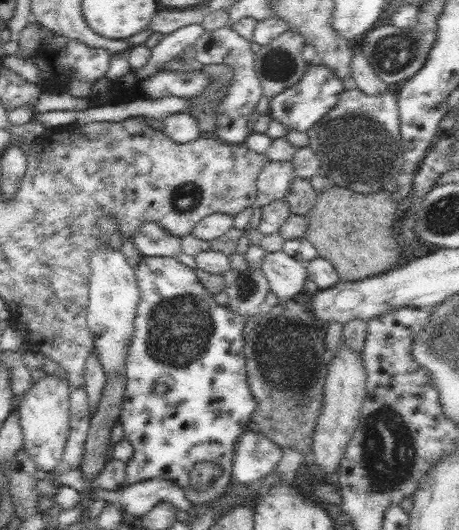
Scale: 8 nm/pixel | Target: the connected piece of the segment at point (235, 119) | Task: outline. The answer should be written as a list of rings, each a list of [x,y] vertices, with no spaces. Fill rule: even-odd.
[[[224,24],[214,31],[204,31],[194,43],[197,61],[201,61],[201,64],[225,64],[233,68],[233,81],[227,89],[225,99],[215,111],[216,137],[231,144],[241,145],[246,142],[250,132],[247,122],[256,110],[259,100],[263,98],[262,87],[254,67],[256,54],[251,50],[252,41],[239,35],[231,25]]]

